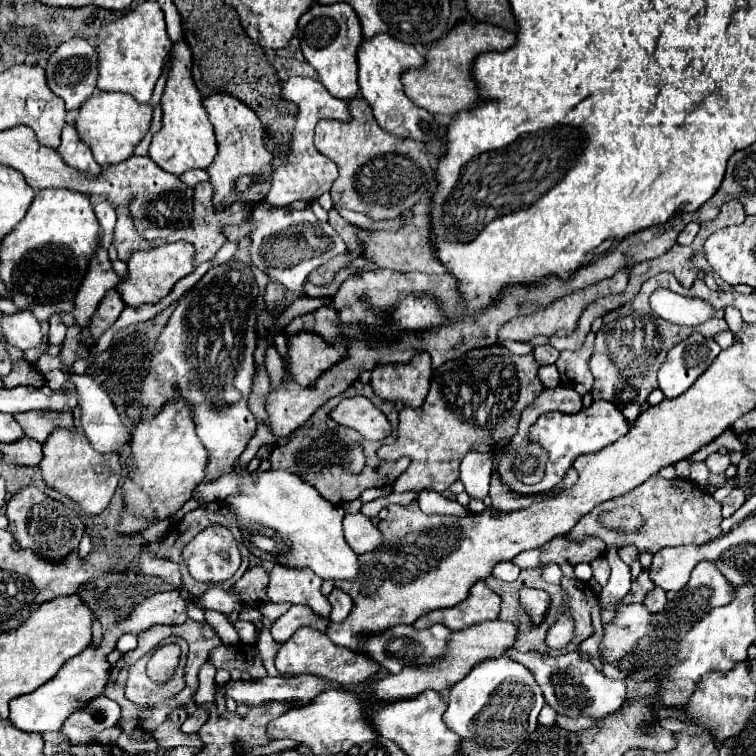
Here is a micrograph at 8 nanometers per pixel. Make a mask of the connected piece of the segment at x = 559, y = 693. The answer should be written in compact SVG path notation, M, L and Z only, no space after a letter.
M509 649L509 657L525 665L529 671L533 671L535 681L543 689L547 705L551 705L557 715L567 715L567 717L585 715L597 719L617 711L625 701L625 681L615 681L605 677L601 671L597 671L591 665L591 661L583 661L577 651L553 659L549 655L535 653L535 651L519 653L515 649Z

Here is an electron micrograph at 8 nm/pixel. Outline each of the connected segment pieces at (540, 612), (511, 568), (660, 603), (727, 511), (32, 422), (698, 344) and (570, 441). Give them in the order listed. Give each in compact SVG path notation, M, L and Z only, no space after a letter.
M523 587L519 591L519 603L523 607L523 613L529 617L531 625L539 625L545 619L547 607L549 607L549 593L541 589L531 589Z
M507 561L507 563L499 563L499 565L495 565L495 569L493 569L493 577L499 577L501 581L513 581L513 579L519 577L519 571L521 571L521 569L519 569L515 563Z
M655 587L651 593L647 593L647 597L645 597L645 601L643 601L643 605L645 605L651 613L663 611L663 609L665 609L665 603L667 603L667 595L665 595L665 591L659 589L659 587Z
M735 487L723 501L723 509L721 509L721 515L723 517L731 517L743 503L745 503L745 487L739 488Z
M25 411L17 413L15 419L21 425L23 433L37 439L39 443L45 443L49 433L53 433L57 427L73 427L71 411Z
M691 333L677 343L661 363L657 373L659 389L667 399L687 391L695 379L715 361L721 347L713 339L705 339L701 333Z
M593 401L591 407L581 409L579 413L573 413L573 415L559 413L559 411L545 413L538 418L529 433L530 440L549 451L543 479L539 483L535 483L535 485L521 483L512 471L515 460L514 454L507 454L501 459L498 473L501 479L503 479L503 483L507 483L511 487L511 491L517 491L521 495L535 495L535 493L549 491L549 489L553 489L563 479L565 471L573 465L577 455L601 451L603 447L607 447L607 445L615 443L617 439L621 439L629 431L629 427L631 425L625 419L625 415L621 415L619 407L615 403L611 403L611 401Z

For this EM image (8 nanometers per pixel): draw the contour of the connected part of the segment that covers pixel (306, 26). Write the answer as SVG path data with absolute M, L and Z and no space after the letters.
M313 3L309 11L299 19L297 37L301 41L301 51L307 63L319 73L321 83L325 89L337 99L353 99L359 91L357 85L357 47L363 41L359 19L353 7L345 3L333 5L319 5Z

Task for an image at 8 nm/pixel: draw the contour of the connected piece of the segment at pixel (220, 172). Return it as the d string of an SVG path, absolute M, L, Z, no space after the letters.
M217 93L203 99L203 107L209 115L209 121L215 129L217 139L217 157L205 169L209 175L209 183L213 187L213 205L215 209L225 209L231 203L261 203L271 187L271 153L263 143L263 123L259 117L239 99Z

